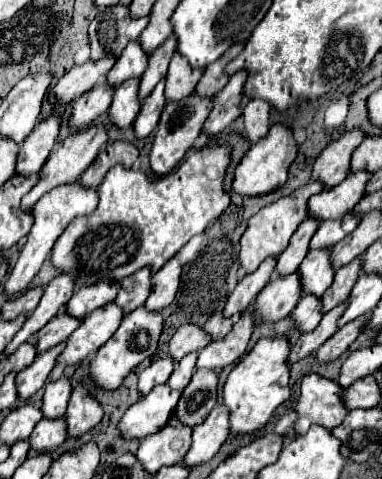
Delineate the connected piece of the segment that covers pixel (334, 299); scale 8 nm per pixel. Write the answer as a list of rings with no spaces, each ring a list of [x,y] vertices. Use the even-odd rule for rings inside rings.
[[[361,258],[349,262],[349,266],[343,266],[341,270],[335,272],[335,280],[333,284],[325,290],[325,294],[321,296],[321,304],[323,304],[323,314],[333,310],[335,306],[343,304],[345,298],[349,298],[351,288],[359,276],[359,266],[361,266]]]

